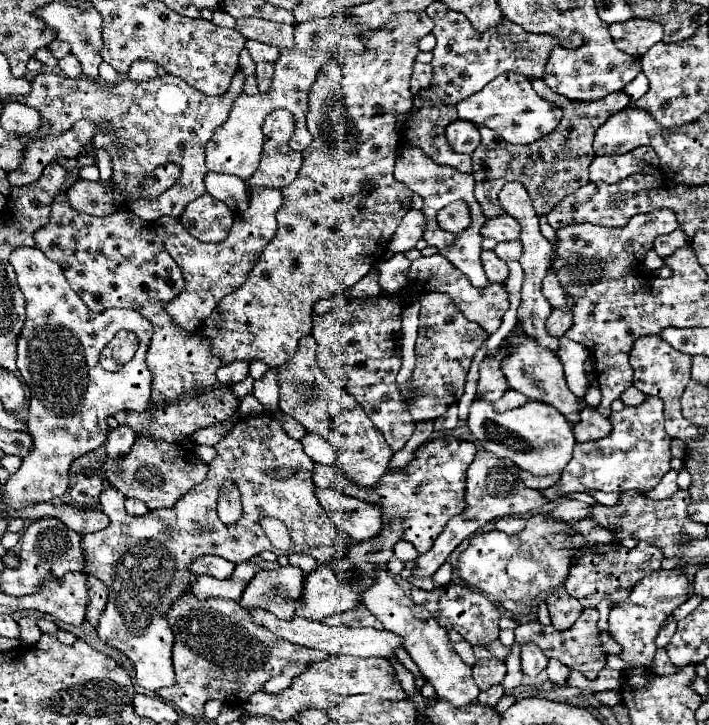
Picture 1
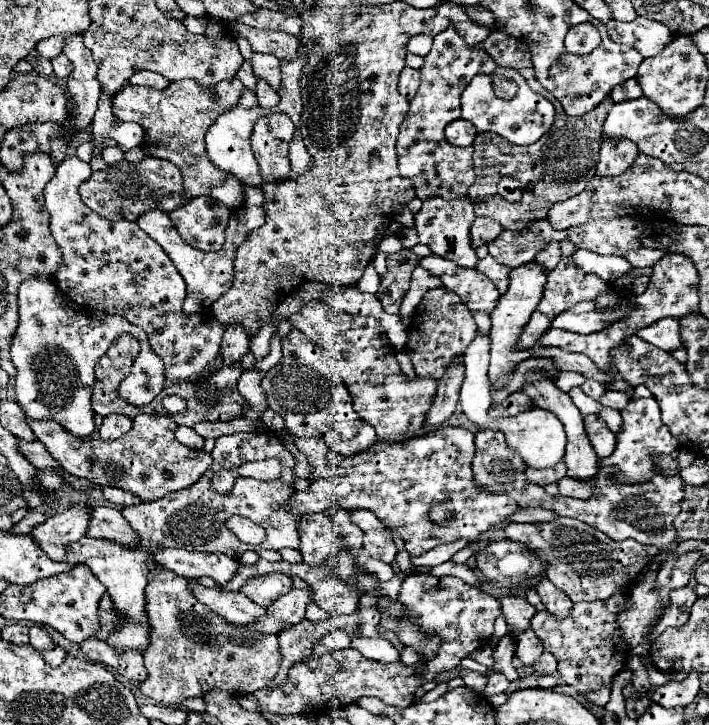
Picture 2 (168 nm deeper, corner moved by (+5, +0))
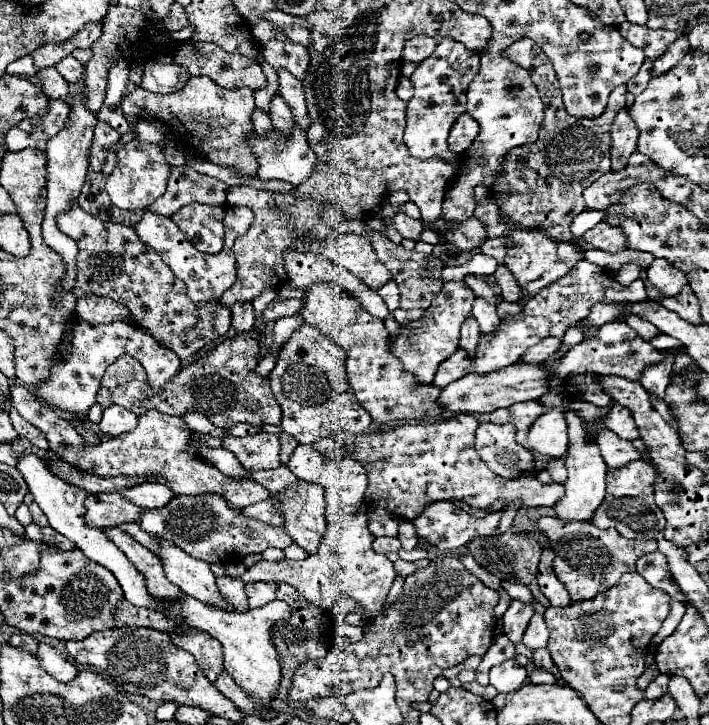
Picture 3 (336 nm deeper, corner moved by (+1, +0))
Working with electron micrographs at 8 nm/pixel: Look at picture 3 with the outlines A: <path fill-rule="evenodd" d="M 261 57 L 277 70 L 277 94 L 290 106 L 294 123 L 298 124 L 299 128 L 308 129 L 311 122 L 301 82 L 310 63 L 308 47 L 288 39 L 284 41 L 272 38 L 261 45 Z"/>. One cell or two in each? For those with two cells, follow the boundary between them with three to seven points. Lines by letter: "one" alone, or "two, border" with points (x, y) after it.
A: two, border (277, 71), (280, 68), (284, 68), (300, 80)

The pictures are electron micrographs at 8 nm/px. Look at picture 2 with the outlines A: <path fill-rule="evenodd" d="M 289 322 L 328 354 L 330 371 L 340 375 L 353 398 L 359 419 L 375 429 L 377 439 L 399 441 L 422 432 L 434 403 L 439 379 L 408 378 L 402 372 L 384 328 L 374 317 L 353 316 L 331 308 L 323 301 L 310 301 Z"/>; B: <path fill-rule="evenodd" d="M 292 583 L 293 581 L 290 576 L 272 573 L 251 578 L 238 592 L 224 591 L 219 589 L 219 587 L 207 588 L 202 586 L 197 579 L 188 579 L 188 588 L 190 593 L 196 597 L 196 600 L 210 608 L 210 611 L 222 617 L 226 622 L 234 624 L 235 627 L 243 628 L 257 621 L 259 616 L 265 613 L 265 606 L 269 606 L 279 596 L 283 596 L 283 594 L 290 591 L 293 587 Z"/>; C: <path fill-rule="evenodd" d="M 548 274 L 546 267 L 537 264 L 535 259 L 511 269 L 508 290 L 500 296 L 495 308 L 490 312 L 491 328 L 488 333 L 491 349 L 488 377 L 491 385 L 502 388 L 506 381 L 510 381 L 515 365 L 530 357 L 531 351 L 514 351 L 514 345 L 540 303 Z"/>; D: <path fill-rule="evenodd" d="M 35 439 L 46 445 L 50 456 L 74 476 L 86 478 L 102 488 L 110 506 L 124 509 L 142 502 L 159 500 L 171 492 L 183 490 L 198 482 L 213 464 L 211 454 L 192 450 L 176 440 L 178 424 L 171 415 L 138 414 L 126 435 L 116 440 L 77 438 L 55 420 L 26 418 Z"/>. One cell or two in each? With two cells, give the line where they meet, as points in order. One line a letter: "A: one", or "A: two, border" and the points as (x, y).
A: one
B: two, border (238, 591), (241, 591), (255, 603), (264, 607)
C: one
D: two, border (102, 488), (106, 485), (122, 487), (131, 491), (142, 501)

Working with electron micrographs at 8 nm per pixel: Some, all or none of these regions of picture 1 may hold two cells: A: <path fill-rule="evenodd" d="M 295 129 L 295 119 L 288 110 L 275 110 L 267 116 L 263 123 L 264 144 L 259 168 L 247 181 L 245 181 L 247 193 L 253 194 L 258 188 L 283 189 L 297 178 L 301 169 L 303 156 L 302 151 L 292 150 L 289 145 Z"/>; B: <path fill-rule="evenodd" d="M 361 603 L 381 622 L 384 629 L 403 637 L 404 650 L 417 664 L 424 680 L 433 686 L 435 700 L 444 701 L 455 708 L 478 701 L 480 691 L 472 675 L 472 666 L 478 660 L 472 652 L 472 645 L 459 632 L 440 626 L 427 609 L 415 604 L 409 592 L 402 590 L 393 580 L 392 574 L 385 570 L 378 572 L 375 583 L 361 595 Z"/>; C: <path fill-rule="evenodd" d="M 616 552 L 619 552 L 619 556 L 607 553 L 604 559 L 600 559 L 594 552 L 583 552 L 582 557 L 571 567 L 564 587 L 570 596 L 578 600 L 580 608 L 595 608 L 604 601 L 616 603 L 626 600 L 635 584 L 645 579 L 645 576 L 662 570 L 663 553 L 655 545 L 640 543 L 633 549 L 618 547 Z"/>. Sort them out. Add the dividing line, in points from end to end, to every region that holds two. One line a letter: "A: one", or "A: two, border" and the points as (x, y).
A: one
B: two, border (447, 629), (446, 634), (454, 651), (471, 666)
C: one

